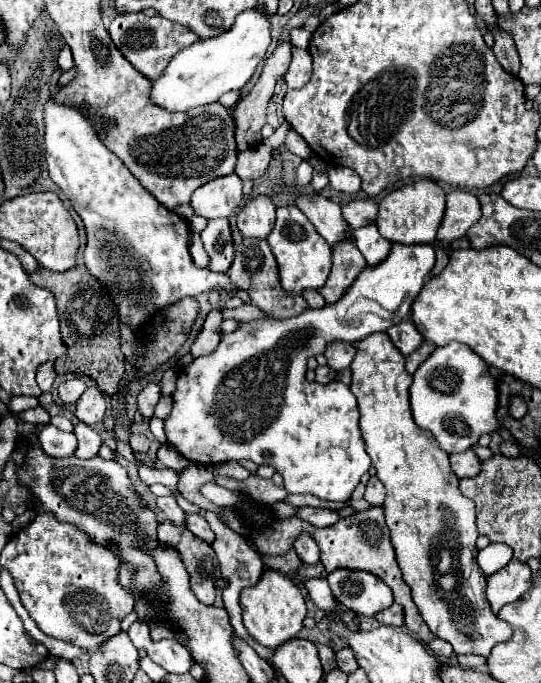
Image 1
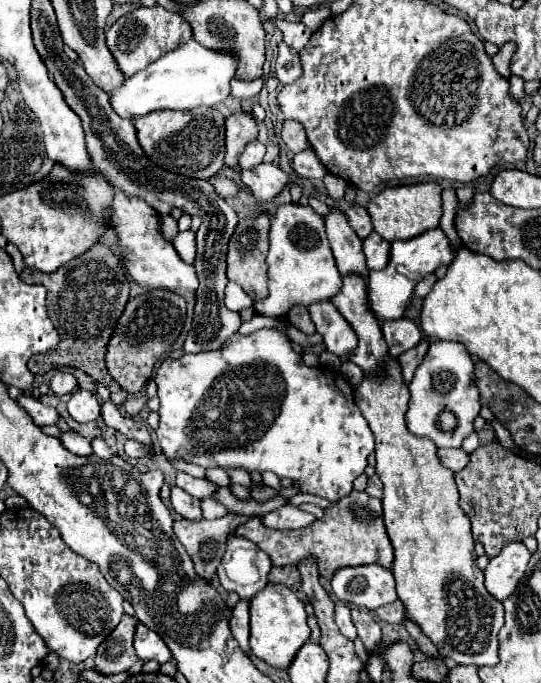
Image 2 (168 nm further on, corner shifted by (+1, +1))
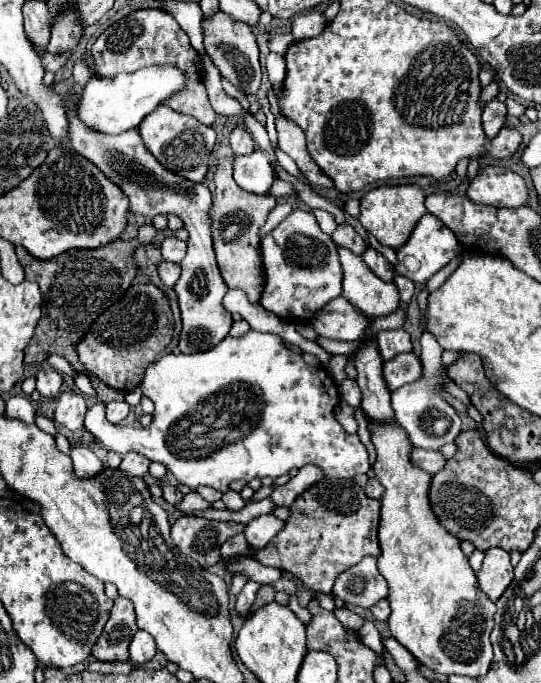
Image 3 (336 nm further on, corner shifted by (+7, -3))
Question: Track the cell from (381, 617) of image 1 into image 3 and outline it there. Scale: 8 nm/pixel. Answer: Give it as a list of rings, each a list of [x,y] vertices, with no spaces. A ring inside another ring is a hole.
[[[380,600],[380,602],[374,604],[370,610],[372,610],[374,618],[380,620],[380,622],[386,622],[388,616],[390,616],[390,604],[388,604],[388,600]]]

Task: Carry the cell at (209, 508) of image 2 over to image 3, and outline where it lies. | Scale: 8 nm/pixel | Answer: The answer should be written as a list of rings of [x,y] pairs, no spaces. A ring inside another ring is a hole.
[[[228,490],[228,492],[222,496],[222,502],[224,502],[226,508],[232,510],[232,512],[238,512],[238,510],[242,510],[242,508],[246,506],[246,502],[240,498],[240,494],[238,494],[238,492],[232,492],[232,490]]]

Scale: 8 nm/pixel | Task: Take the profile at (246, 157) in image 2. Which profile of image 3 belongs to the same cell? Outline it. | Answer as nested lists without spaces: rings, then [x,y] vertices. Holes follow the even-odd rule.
[[[234,128],[230,134],[230,146],[234,150],[234,156],[248,156],[254,152],[254,140],[246,128]]]

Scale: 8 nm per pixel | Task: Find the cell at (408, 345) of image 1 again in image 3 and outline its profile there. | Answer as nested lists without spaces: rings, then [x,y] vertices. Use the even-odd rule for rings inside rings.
[[[396,328],[396,330],[380,330],[376,334],[376,344],[380,350],[380,356],[384,360],[394,358],[396,354],[402,352],[410,352],[412,350],[412,342],[410,342],[410,334],[404,328]]]

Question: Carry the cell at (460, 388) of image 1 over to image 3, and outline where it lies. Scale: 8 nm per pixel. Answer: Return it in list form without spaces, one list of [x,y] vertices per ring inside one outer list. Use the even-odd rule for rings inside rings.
[[[428,332],[422,334],[420,344],[422,344],[422,352],[420,352],[422,376],[416,382],[404,384],[402,388],[392,392],[392,408],[394,408],[398,424],[404,428],[404,432],[410,436],[410,440],[416,448],[440,450],[444,444],[456,440],[456,436],[460,434],[462,422],[460,422],[460,416],[456,414],[456,410],[452,408],[452,404],[446,402],[446,398],[442,396],[444,376],[448,376],[446,364],[442,362],[444,348],[434,338],[430,338]]]

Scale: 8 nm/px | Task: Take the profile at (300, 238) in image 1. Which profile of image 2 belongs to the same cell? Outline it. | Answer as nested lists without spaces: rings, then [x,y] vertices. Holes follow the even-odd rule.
[[[302,204],[278,206],[276,214],[272,216],[272,224],[270,224],[270,250],[266,256],[266,264],[268,264],[270,294],[264,300],[255,301],[253,306],[258,314],[264,314],[264,316],[274,316],[274,318],[286,316],[292,306],[296,306],[296,304],[310,306],[312,302],[330,300],[342,288],[342,276],[336,268],[336,262],[332,260],[332,250],[330,250],[330,244],[328,244],[328,238],[324,232],[324,218],[320,214],[316,214],[310,206],[302,206]]]

